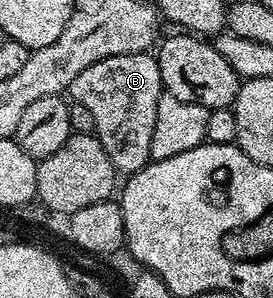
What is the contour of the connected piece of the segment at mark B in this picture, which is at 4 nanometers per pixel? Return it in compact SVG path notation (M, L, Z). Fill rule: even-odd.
M151 52L118 54L97 60L97 64L89 64L89 68L73 80L69 91L74 101L89 108L95 125L94 135L101 148L105 148L115 171L123 176L141 172L141 168L152 161L153 124L157 124L157 104L163 93L159 59Z

